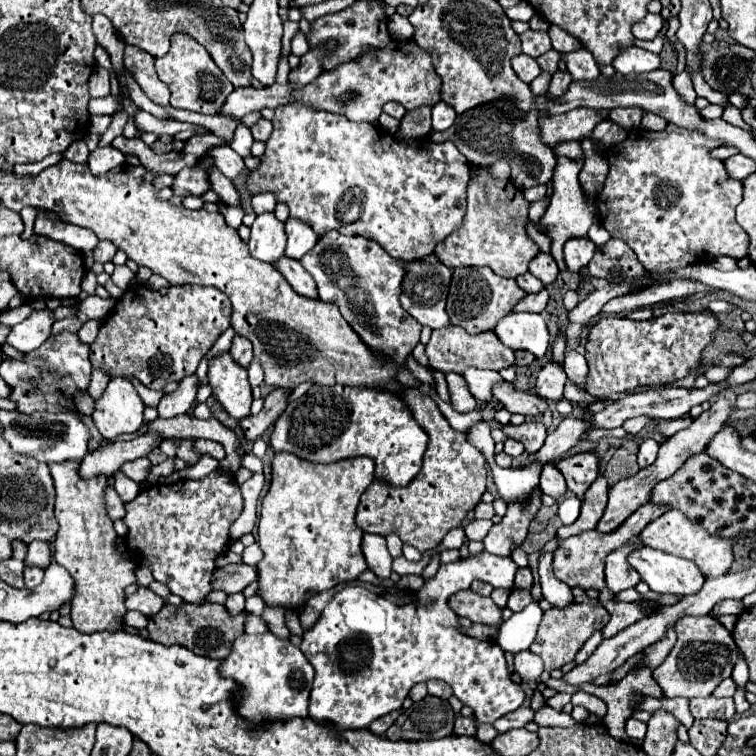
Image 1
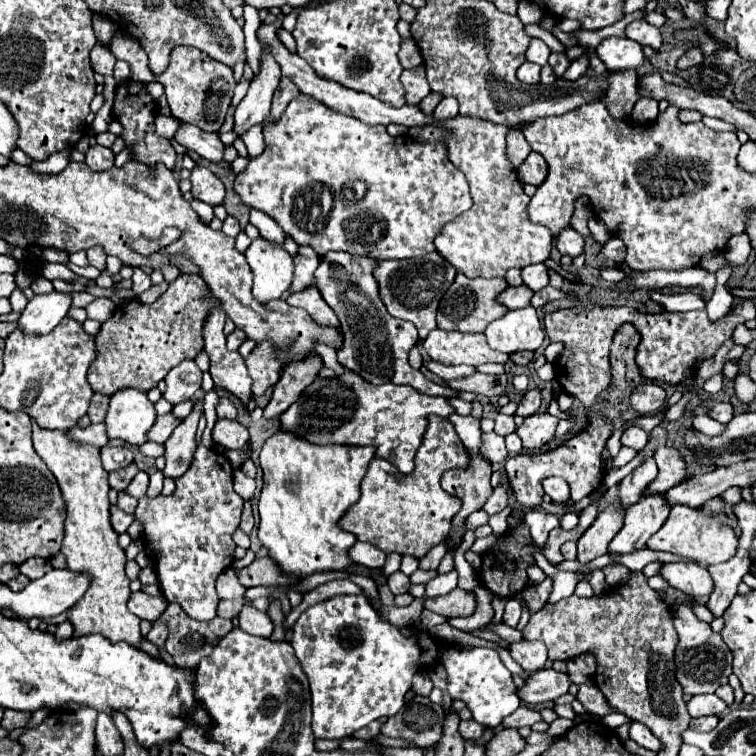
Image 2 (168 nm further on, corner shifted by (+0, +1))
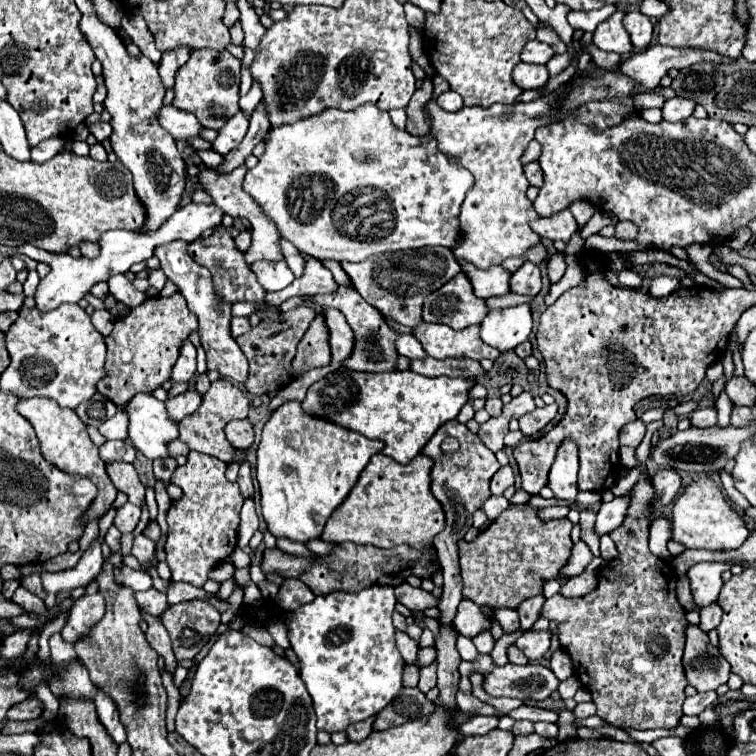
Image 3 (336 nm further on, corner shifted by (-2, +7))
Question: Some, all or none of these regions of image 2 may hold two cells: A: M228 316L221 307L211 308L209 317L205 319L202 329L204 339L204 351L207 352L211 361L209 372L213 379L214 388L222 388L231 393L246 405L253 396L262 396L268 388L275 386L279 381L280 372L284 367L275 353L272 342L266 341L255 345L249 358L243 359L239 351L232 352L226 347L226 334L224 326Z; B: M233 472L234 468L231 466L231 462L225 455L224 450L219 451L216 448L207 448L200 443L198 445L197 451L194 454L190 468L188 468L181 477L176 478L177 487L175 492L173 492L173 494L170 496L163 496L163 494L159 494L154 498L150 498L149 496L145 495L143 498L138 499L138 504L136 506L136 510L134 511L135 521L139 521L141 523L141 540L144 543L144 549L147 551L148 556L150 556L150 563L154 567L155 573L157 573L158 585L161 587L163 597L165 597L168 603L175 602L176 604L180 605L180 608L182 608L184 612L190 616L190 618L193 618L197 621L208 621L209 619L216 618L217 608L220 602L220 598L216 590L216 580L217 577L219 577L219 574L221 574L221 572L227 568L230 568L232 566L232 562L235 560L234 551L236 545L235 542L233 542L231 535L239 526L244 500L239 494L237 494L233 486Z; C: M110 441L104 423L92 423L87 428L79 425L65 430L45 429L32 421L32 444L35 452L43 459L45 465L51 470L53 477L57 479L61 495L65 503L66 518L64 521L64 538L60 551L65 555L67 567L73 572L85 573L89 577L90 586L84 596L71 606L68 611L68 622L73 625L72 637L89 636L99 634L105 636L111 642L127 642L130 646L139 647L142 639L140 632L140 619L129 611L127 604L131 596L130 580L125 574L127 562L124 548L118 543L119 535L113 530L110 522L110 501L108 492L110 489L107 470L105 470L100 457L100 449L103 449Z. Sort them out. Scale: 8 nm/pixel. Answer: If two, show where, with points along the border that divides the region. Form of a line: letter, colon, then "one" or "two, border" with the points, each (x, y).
A: two, border (245, 359), (246, 369), (251, 379), (251, 393), (253, 395)
B: one
C: two, border (66, 431), (65, 433), (74, 441), (88, 443), (100, 448)

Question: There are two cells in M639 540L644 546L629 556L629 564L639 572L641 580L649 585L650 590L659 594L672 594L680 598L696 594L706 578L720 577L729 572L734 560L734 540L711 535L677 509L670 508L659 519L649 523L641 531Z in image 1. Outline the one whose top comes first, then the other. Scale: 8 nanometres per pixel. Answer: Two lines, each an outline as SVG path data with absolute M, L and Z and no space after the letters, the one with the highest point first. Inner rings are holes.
M670 508L659 519L649 523L649 526L641 531L639 540L644 543L644 546L694 561L706 578L725 575L729 572L734 560L734 540L711 535L701 525L689 520L682 511L677 509Z
M643 546L628 558L650 590L682 598L698 593L706 577L694 561Z

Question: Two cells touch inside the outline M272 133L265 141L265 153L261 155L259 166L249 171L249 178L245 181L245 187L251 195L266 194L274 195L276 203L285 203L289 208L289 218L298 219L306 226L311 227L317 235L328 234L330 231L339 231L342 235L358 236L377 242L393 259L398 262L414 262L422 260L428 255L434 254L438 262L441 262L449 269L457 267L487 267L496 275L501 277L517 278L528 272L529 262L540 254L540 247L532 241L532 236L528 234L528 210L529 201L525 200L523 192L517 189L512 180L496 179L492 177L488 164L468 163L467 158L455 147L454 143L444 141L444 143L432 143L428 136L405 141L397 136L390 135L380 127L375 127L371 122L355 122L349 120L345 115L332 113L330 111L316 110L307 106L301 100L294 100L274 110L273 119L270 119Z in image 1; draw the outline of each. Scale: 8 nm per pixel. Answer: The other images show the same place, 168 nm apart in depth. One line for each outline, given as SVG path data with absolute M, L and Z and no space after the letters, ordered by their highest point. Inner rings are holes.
M294 100L274 110L273 119L270 119L272 133L265 141L265 153L261 155L259 166L249 171L249 178L245 181L245 187L251 195L266 194L274 195L276 203L285 203L289 208L289 218L298 219L306 226L311 227L317 235L328 234L330 231L339 231L342 235L358 236L377 242L393 259L398 262L414 262L422 260L424 257L433 254L437 243L446 239L453 231L457 231L464 223L466 214L466 187L470 177L470 167L467 158L462 155L455 147L454 143L444 141L444 143L432 143L428 136L405 141L397 136L390 135L380 127L375 127L371 122L355 122L349 120L345 115L332 113L330 111L316 110L307 106L301 100Z
M468 163L470 167L469 182L466 187L466 214L462 227L453 231L446 239L437 243L433 254L449 269L457 267L487 267L501 277L517 278L528 272L529 262L540 254L540 247L532 241L528 234L529 201L525 200L523 192L517 189L512 180L496 179L492 177L488 164Z

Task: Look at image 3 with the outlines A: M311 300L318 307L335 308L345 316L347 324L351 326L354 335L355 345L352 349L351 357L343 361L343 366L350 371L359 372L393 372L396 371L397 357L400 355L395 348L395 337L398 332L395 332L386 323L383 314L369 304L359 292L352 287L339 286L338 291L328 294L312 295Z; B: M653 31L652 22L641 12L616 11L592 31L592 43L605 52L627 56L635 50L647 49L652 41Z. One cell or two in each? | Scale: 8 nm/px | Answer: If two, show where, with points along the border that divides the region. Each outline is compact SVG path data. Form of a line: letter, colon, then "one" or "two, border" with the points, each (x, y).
A: one
B: two, border (626, 12), (621, 22), (628, 33), (630, 43), (635, 49)

